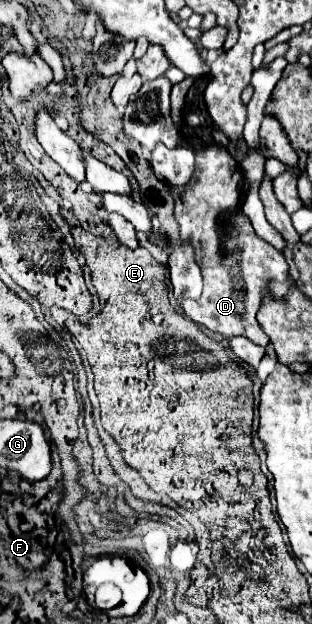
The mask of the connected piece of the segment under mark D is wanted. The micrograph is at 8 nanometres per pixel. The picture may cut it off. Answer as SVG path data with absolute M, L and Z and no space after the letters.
M211 142L197 150L195 156L197 164L193 178L183 186L183 192L175 194L175 218L179 222L181 236L191 238L195 244L195 258L203 276L203 292L195 302L179 302L179 306L187 318L221 334L223 338L243 334L255 344L267 346L269 340L259 328L257 310L261 308L263 292L273 294L275 300L283 298L291 286L287 260L283 252L255 236L251 222L243 216L243 198L239 194L243 170L237 160L231 160L227 148Z

